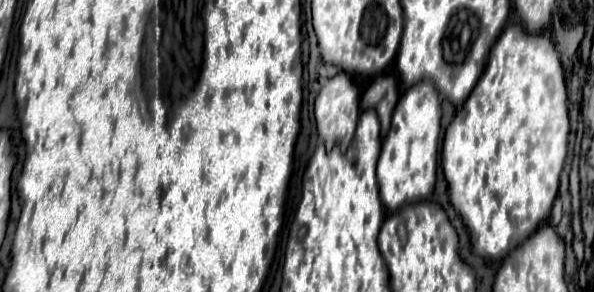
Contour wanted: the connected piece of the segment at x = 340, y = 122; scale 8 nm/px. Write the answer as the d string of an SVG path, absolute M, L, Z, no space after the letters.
M338 72L324 82L314 102L314 116L318 136L328 148L334 140L340 142L342 148L350 144L360 114L358 104L358 88L346 72Z

